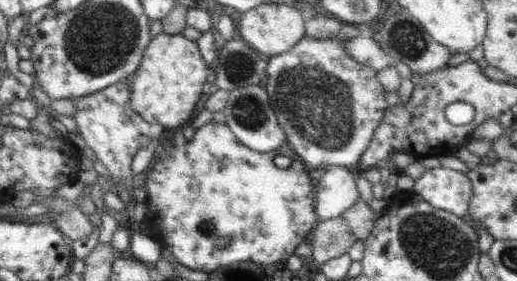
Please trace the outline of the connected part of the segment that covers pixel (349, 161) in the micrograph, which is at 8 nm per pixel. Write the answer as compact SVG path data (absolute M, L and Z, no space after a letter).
M304 36L286 53L266 57L267 77L263 82L271 101L277 122L287 137L297 157L315 175L329 166L341 166L348 170L361 166L360 157L370 145L374 131L382 124L388 104L385 89L376 77L376 70L358 63L346 55L342 39L312 39Z

